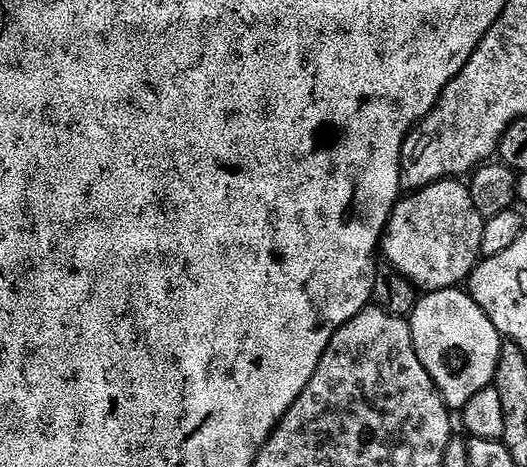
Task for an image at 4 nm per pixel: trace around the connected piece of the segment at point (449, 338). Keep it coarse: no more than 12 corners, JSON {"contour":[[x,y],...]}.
{"contour":[[468,291],[425,292],[408,322],[450,409],[496,381],[503,337]]}

